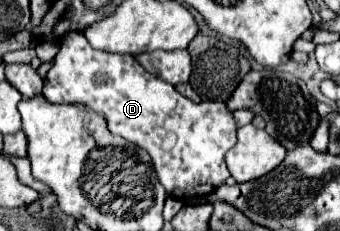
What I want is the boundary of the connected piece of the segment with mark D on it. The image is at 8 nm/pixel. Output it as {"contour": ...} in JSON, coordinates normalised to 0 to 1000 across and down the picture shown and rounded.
{"contour":[[[197,139],[179,165],[179,216],[162,242],[162,277],[138,312],[126,416],[138,416],[138,433],[162,450],[238,442],[274,468],[279,485],[303,494],[332,580],[350,580],[368,606],[438,658],[456,745],[468,762],[468,788],[485,805],[485,823],[503,848],[521,848],[532,866],[609,848],[674,771],[674,736],[662,719],[662,667],[697,615],[697,528],[685,511],[685,485],[668,468],[668,450],[662,442],[585,442],[585,450],[562,442],[556,424],[526,407],[515,372],[421,303],[421,286],[409,286],[409,268],[397,268],[391,242],[379,234],[326,234],[326,225],[279,216],[262,199],[244,147]]]}

